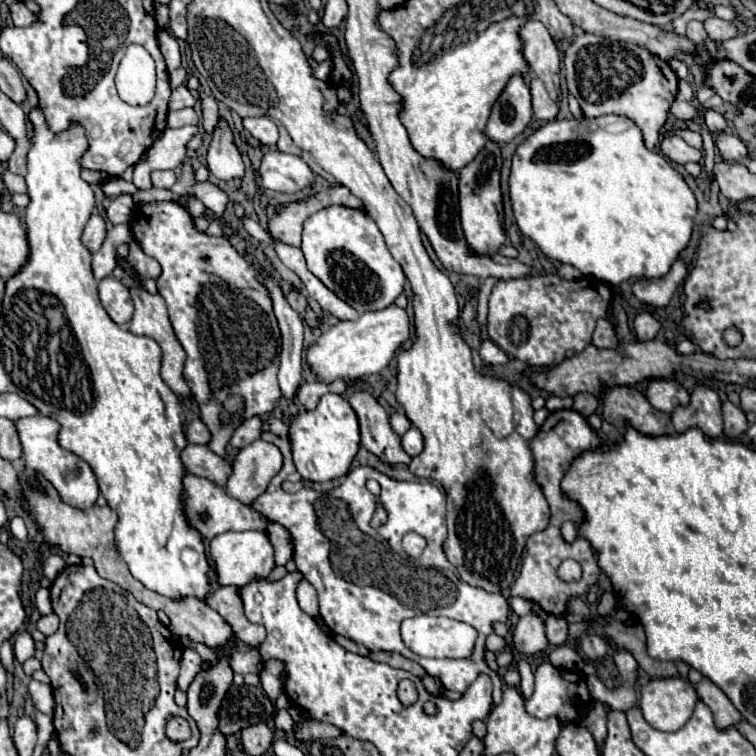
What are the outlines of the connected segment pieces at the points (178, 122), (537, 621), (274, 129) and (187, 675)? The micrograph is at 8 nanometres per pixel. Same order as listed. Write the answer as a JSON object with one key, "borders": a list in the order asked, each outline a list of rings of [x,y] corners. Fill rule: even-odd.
{"borders":[[[[182,108],[176,112],[168,112],[168,120],[166,120],[168,128],[180,128],[186,124],[200,124],[198,114],[192,108]]],[[[530,612],[528,616],[520,618],[520,622],[514,628],[512,642],[514,642],[514,648],[520,654],[526,654],[526,656],[546,650],[548,648],[548,640],[546,640],[546,634],[544,634],[542,616],[534,616]]],[[[244,118],[244,128],[262,144],[274,146],[278,142],[278,126],[268,118]]],[[[186,648],[184,656],[182,656],[182,662],[180,662],[180,676],[178,676],[178,688],[182,692],[188,690],[192,678],[200,670],[200,664],[202,664],[202,658],[192,648]]]]}

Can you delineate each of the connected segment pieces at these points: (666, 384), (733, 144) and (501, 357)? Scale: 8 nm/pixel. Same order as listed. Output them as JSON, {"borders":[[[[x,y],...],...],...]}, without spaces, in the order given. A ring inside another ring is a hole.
{"borders":[[[[672,378],[672,380],[648,380],[646,386],[646,398],[656,410],[662,412],[672,412],[678,404],[688,404],[690,394],[682,388],[682,384]]],[[[720,132],[714,142],[726,162],[740,162],[748,156],[746,144],[734,132]]],[[[492,340],[482,342],[482,346],[480,346],[480,356],[482,356],[482,360],[484,360],[486,364],[494,364],[494,366],[498,366],[498,364],[508,364],[508,362],[510,362],[510,356],[508,356],[500,346],[496,346]]]]}

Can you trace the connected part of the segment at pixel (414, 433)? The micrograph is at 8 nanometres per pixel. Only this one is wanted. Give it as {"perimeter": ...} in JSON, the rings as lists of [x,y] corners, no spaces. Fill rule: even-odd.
{"perimeter":[[[412,426],[412,428],[402,436],[402,448],[404,448],[404,452],[406,452],[408,456],[416,456],[416,454],[422,452],[424,442],[422,442],[422,434],[420,434],[418,428]]]}

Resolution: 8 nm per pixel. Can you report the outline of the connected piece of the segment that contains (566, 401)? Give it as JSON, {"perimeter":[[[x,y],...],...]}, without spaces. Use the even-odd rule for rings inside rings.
{"perimeter":[[[550,396],[546,399],[546,408],[550,412],[554,410],[562,410],[562,408],[570,408],[572,406],[572,398],[558,398],[558,396]]]}

